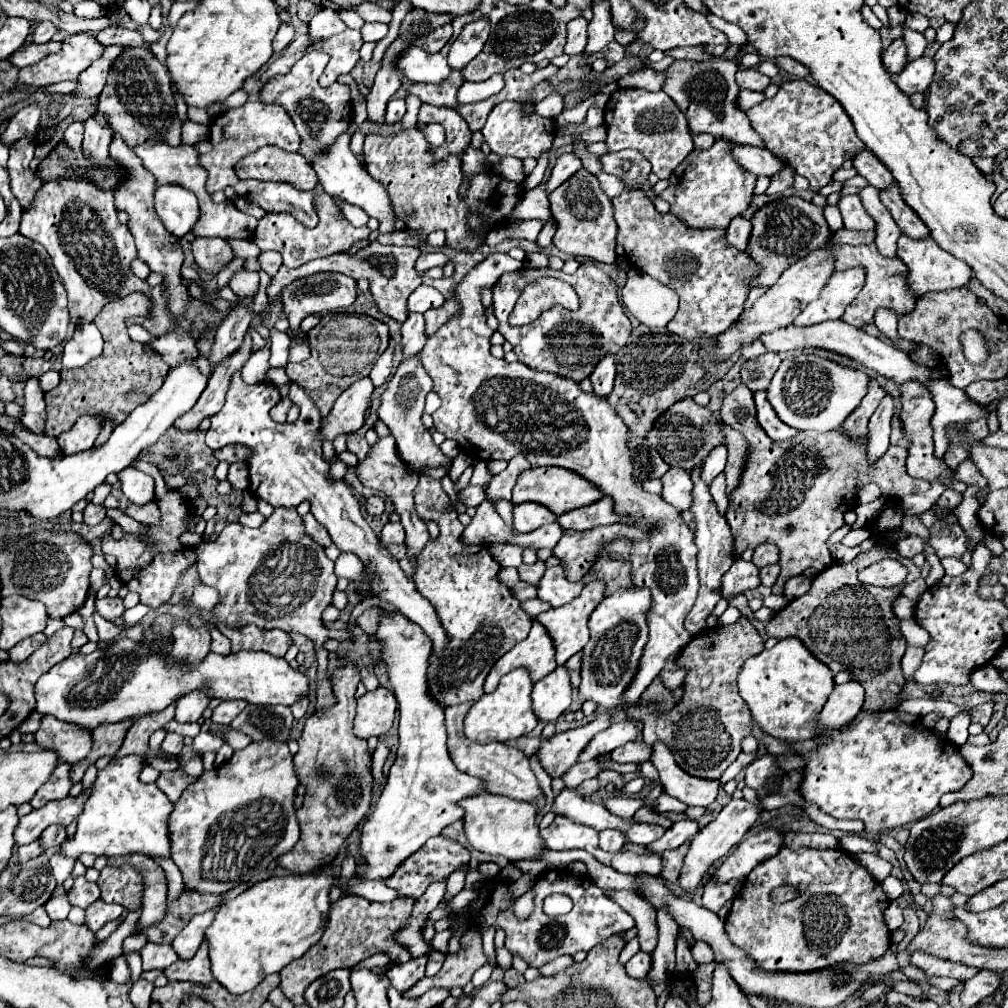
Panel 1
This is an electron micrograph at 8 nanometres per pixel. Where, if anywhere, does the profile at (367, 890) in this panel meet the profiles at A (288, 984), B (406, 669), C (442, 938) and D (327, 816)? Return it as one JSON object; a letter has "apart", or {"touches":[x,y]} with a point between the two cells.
{"A":{"touches":[372,900]},"B":{"touches":[371,879]},"C":"apart","D":"apart"}

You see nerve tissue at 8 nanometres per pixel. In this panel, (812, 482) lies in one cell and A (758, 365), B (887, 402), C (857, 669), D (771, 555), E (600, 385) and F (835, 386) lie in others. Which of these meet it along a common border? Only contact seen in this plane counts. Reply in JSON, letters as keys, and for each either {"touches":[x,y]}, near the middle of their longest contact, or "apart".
{"A":{"touches":[747,386]},"B":{"touches":[867,451]},"C":{"touches":[826,568]},"D":{"touches":[773,544]},"E":"apart","F":{"touches":[819,431]}}

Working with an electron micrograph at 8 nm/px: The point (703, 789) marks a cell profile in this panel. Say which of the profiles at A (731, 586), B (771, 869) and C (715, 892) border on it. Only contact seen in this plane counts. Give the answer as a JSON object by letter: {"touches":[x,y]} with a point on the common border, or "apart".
{"A":"apart","B":"apart","C":"apart"}

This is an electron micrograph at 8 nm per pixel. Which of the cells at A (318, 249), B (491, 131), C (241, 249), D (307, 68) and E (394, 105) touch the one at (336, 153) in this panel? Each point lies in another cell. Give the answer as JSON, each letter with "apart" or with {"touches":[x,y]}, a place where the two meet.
{"A":{"touches":[323,189]},"B":"apart","C":"apart","D":{"touches":[330,143]},"E":"apart"}

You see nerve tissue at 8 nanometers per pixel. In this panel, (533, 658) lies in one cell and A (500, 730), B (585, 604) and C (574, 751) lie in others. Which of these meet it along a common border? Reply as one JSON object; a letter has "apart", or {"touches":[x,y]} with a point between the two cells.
{"A":{"touches":[508,672]},"B":{"touches":[551,638]},"C":"apart"}

